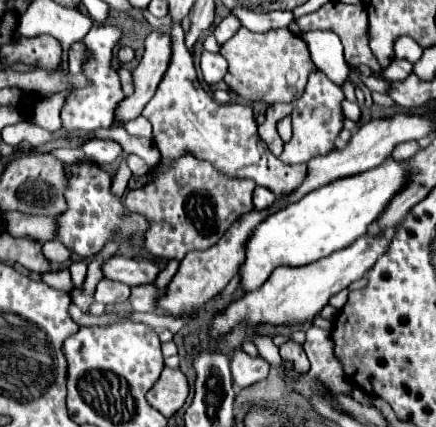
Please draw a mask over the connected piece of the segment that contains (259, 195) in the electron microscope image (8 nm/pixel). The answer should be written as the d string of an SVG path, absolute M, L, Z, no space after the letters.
M257 187L257 189L255 189L255 193L253 193L253 203L255 203L255 209L257 209L257 211L265 211L265 209L273 207L273 205L275 205L273 201L277 201L277 199L273 197L273 193L271 193L269 189L265 189L265 187Z

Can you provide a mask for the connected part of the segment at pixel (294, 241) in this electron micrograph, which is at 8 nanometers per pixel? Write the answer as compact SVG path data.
M389 159L377 169L337 179L315 189L313 193L307 193L301 201L289 203L269 213L269 217L261 221L245 241L245 261L239 267L243 293L261 289L269 273L281 265L309 265L309 261L319 261L321 257L329 257L331 253L347 249L357 237L369 231L369 225L385 209L393 193L399 193L405 181L407 167Z

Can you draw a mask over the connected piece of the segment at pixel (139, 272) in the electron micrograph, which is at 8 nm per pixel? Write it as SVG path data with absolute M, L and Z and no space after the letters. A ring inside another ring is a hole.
M115 255L103 263L101 271L107 279L121 281L125 285L141 285L151 283L157 277L159 267L147 259L127 259Z

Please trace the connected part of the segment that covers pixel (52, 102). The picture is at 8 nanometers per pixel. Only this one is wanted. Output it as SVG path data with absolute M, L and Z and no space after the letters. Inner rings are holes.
M65 89L65 91L59 91L55 95L43 97L39 103L35 103L27 121L37 125L37 127L43 127L47 131L57 131L61 127L61 109L63 109L71 91L73 89Z

